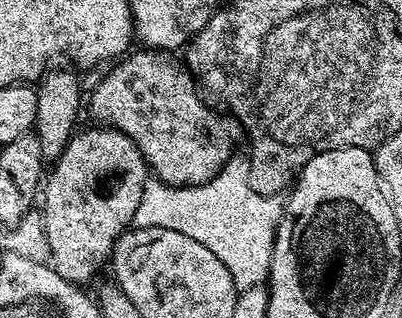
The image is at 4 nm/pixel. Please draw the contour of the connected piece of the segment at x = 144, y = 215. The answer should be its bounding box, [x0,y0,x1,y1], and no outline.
[133,157,284,290]

